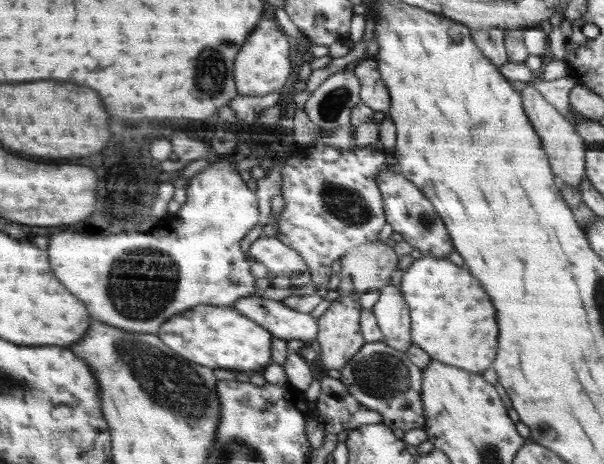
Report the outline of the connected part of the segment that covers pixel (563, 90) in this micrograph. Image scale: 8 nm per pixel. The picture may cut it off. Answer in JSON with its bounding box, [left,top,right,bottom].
[525,55,576,121]

